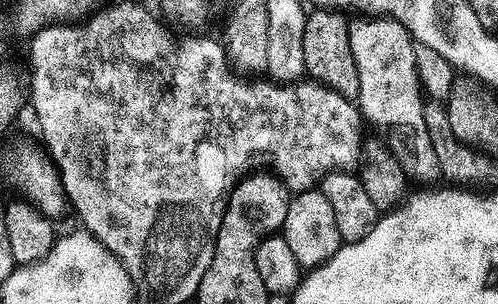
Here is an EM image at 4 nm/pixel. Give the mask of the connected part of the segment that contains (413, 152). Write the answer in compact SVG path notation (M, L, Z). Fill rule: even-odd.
M388 18L354 19L349 25L349 37L351 54L355 54L355 66L359 70L359 94L355 103L362 117L382 132L383 142L399 166L403 166L406 177L414 181L440 181L439 160L424 121L427 104L417 73L413 37L403 25Z

